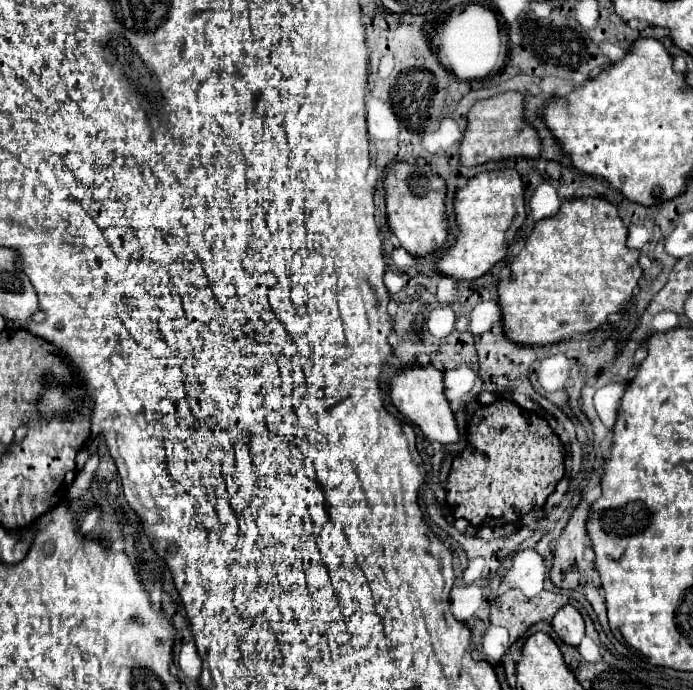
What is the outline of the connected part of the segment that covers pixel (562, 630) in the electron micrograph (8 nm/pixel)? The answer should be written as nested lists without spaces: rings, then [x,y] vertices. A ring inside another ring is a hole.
[[[564,605],[552,617],[550,625],[556,631],[556,635],[564,643],[568,643],[568,645],[578,645],[582,641],[582,637],[584,637],[584,621],[582,621],[582,615],[572,605]]]

